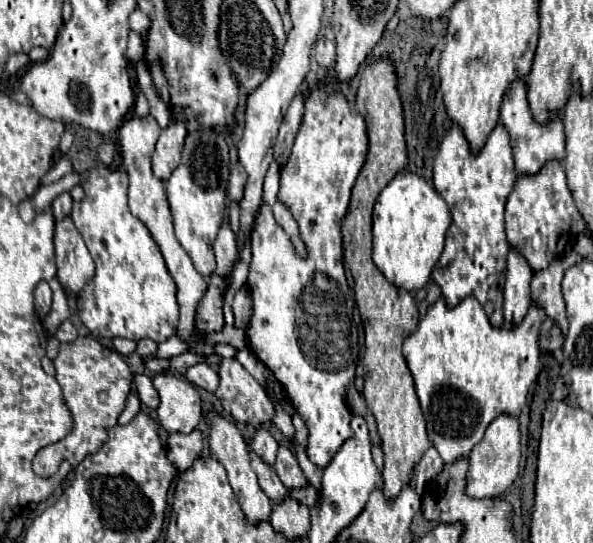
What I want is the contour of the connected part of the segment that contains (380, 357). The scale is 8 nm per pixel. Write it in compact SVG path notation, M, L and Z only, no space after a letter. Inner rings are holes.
M385 57L365 67L361 73L361 83L357 91L357 111L367 123L369 153L365 165L351 189L351 203L347 215L343 217L343 255L349 271L355 279L355 301L365 327L365 387L363 397L369 411L375 415L377 433L381 437L381 447L385 455L383 463L383 493L385 499L393 501L403 487L411 485L415 479L415 467L423 453L431 447L425 431L425 419L419 407L415 385L407 369L405 357L401 353L403 339L409 337L419 323L419 312L415 299L405 291L393 287L383 273L371 261L371 213L379 191L407 165L407 147L403 135L403 109L397 93L397 75L393 63Z

